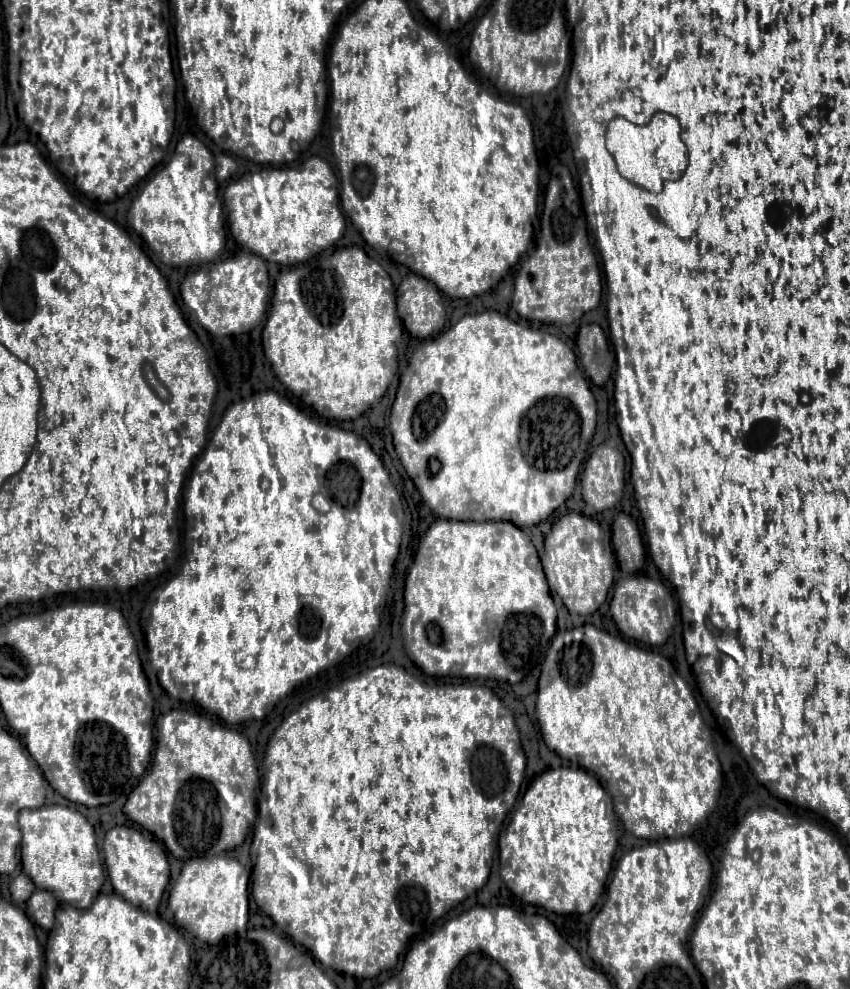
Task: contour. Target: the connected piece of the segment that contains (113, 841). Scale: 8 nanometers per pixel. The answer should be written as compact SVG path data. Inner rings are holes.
M115 826L105 834L103 854L107 874L119 896L123 896L133 906L155 914L159 900L169 884L169 862L163 846L149 834L133 826Z

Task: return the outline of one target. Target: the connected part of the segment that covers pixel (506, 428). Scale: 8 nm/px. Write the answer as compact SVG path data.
M493 310L463 316L451 330L419 344L400 377L397 398L393 402L389 422L391 422L393 442L397 438L395 452L399 454L403 468L407 470L411 480L415 482L422 502L429 506L439 518L447 518L447 520L475 520L475 522L509 520L519 528L521 526L535 526L535 524L547 520L551 516L551 512L557 510L573 494L579 466L585 458L585 450L587 450L587 444L595 432L595 422L597 422L597 402L595 402L593 394L589 392L587 382L581 376L577 376L577 362L575 360L577 358L575 358L573 350L565 342L561 342L559 338L547 334L544 330L517 323L499 312L493 312Z

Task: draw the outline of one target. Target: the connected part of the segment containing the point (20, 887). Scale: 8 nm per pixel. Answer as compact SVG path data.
M19 874L19 876L15 876L15 878L11 880L9 890L11 890L11 898L13 898L13 902L19 904L19 906L23 906L23 904L29 900L29 896L33 894L35 886L33 886L33 882L29 880L29 876Z

